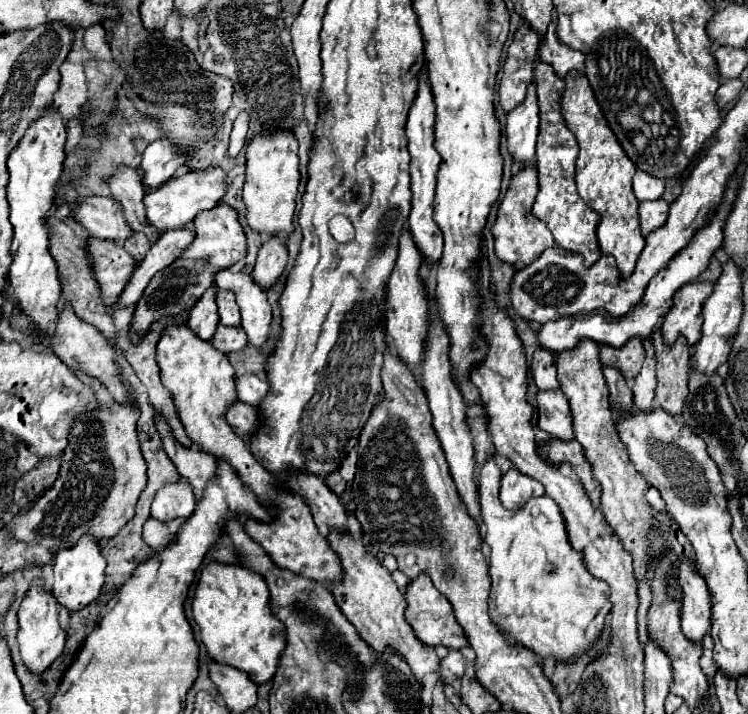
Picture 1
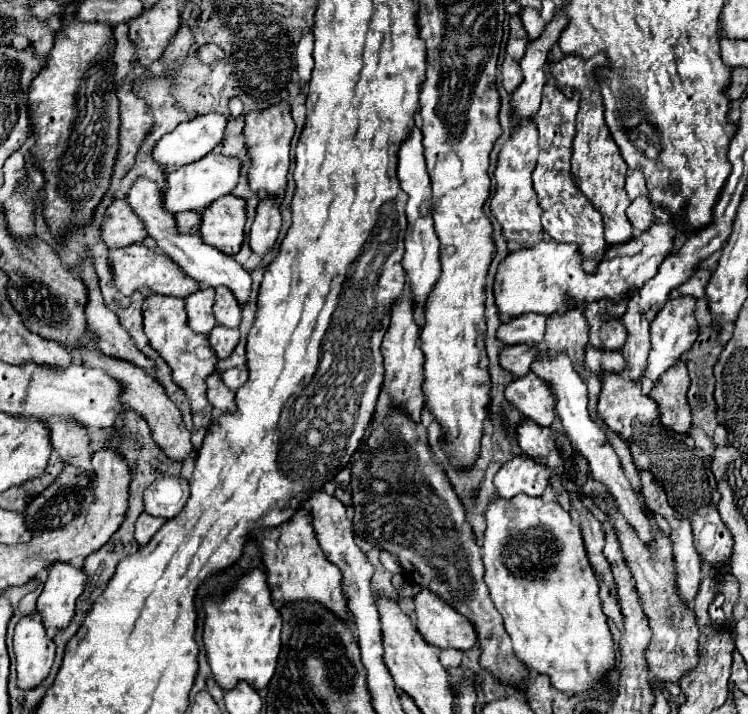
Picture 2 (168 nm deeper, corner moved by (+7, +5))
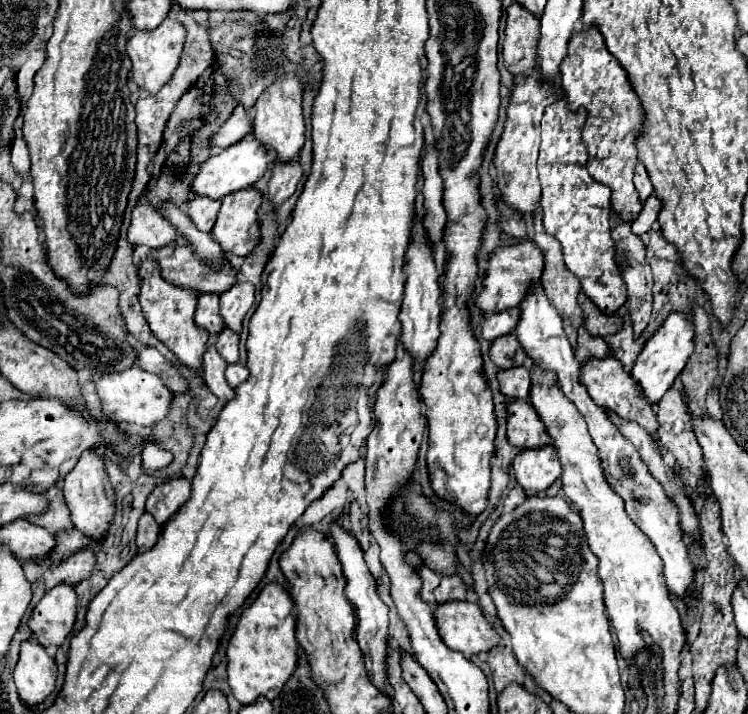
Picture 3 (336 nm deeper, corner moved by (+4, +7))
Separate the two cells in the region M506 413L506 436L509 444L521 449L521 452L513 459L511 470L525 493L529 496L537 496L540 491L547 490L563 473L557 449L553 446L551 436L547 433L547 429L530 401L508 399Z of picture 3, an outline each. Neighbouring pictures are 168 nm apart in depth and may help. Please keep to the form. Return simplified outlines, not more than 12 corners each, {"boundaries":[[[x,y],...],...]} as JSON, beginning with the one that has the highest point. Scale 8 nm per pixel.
{"boundaries":[[[508,399],[506,436],[519,449],[552,444],[530,401]],[[553,443],[521,449],[511,470],[529,496],[563,473]]]}

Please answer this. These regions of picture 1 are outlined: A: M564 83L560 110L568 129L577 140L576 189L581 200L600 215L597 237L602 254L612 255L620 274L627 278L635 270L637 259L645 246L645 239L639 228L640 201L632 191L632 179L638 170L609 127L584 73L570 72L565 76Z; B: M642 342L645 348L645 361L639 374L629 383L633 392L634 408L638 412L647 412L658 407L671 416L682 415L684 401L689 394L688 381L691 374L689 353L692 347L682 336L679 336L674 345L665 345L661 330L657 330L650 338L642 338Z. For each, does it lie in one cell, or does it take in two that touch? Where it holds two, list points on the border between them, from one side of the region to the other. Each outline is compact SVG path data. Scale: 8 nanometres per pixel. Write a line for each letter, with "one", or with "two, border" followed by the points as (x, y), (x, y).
A: one
B: two, border (651, 337), (653, 354), (656, 360), (656, 383), (653, 399), (655, 406)

